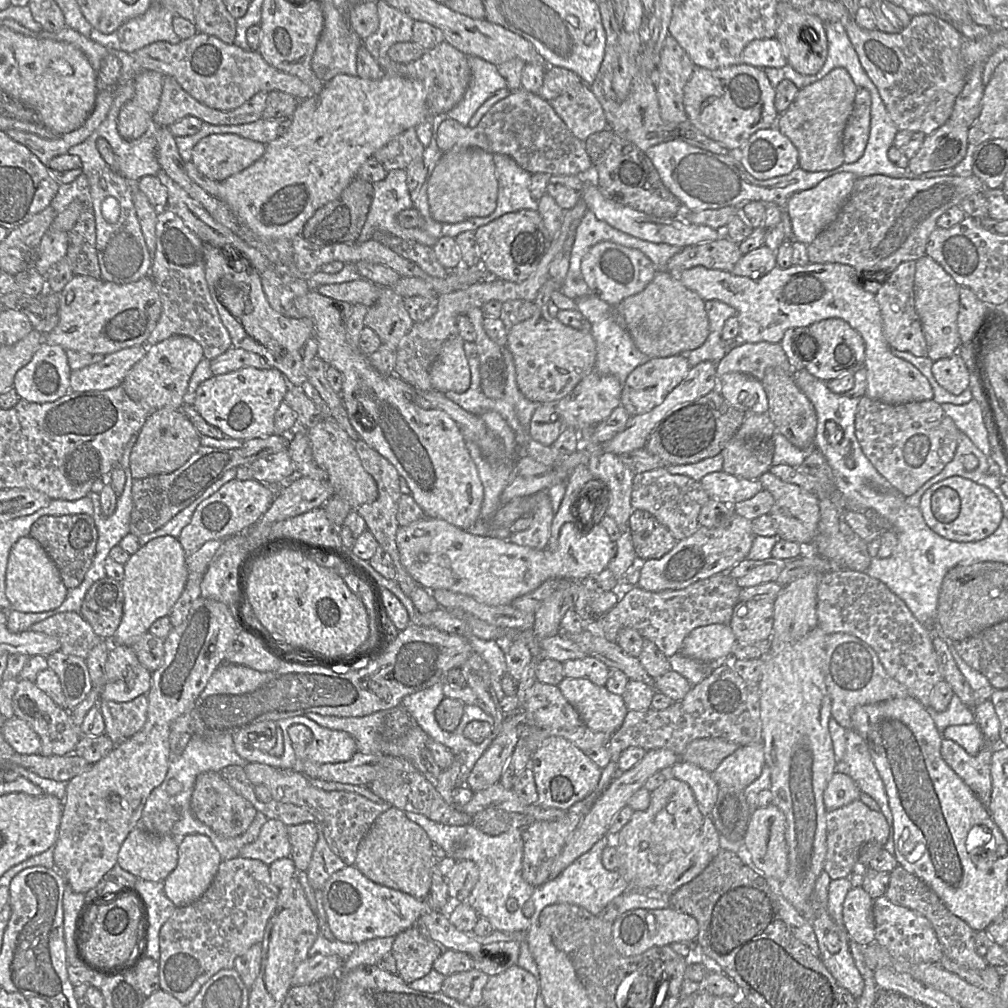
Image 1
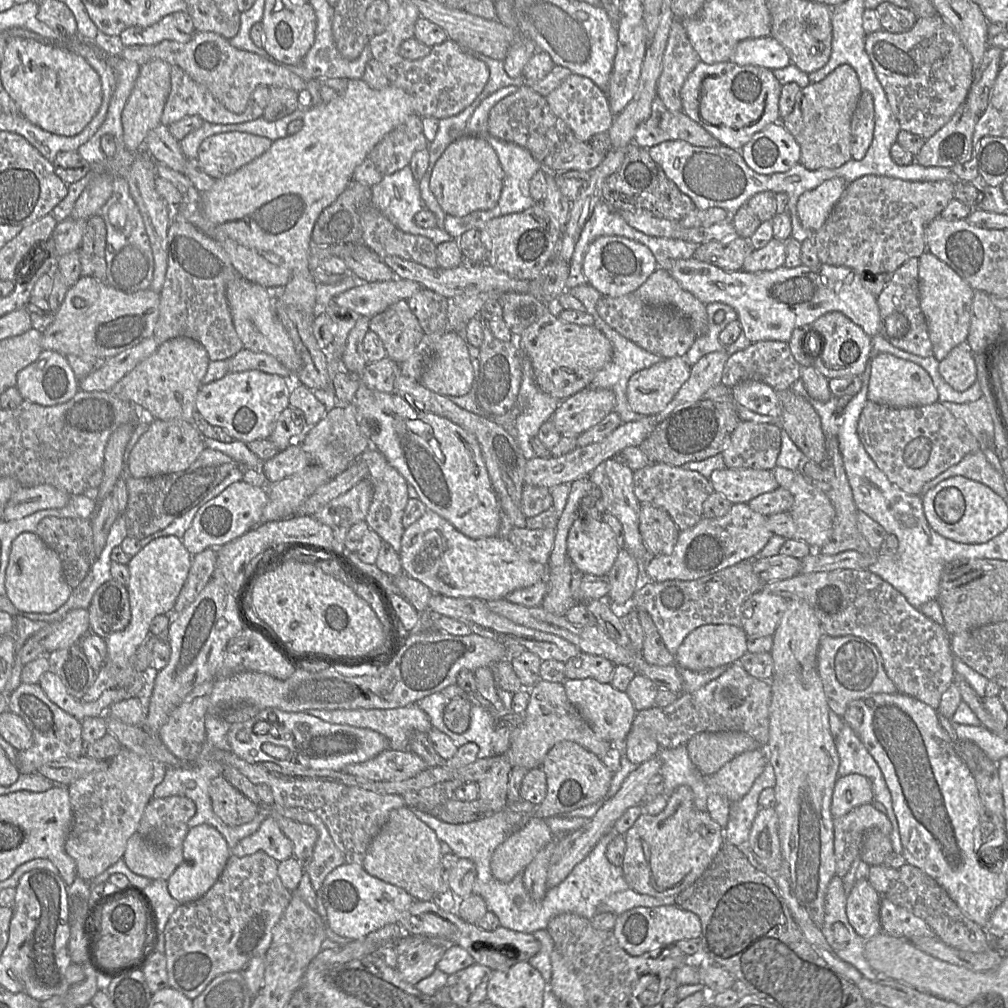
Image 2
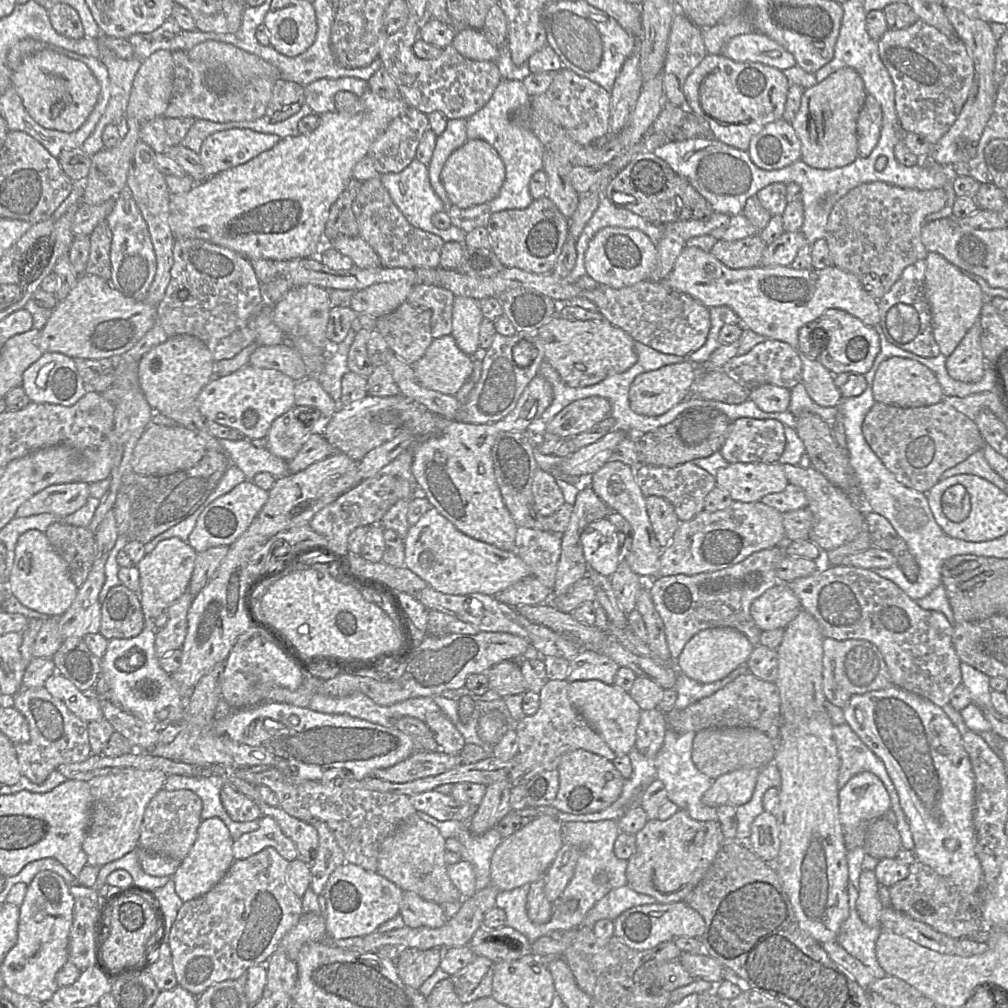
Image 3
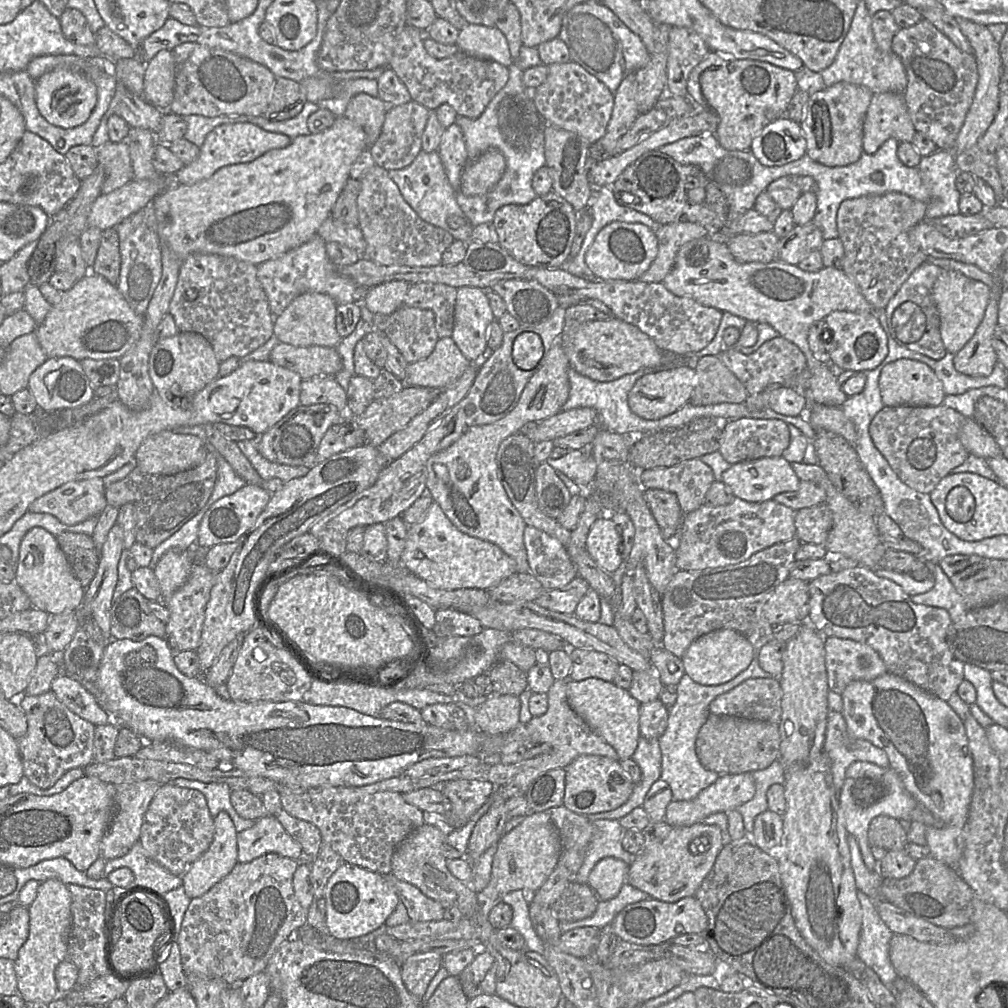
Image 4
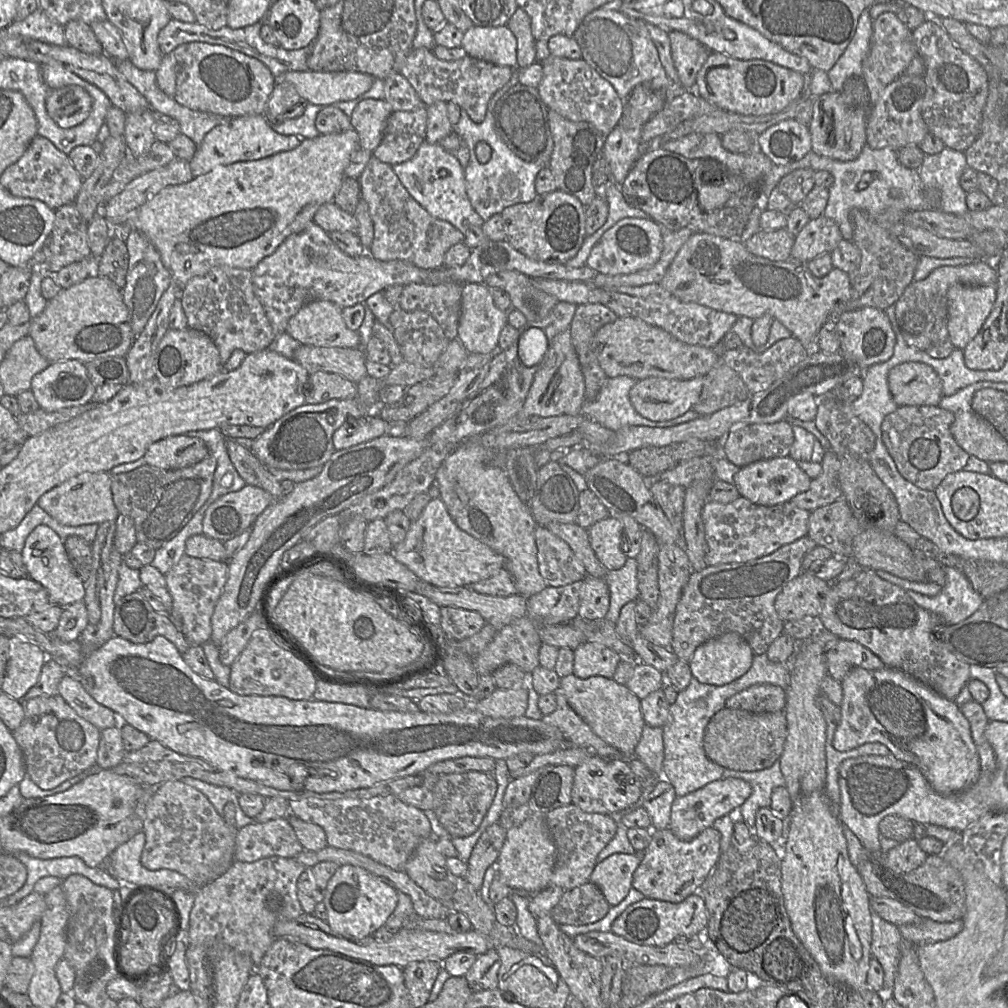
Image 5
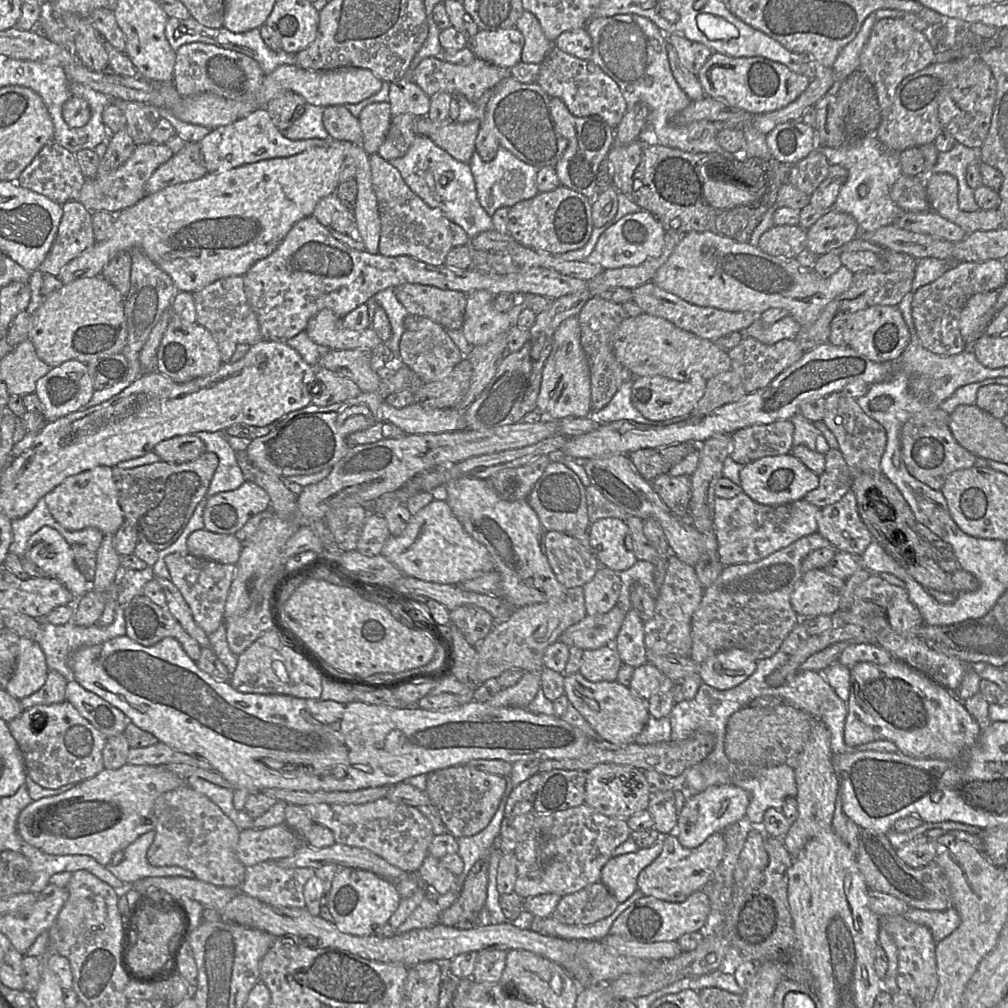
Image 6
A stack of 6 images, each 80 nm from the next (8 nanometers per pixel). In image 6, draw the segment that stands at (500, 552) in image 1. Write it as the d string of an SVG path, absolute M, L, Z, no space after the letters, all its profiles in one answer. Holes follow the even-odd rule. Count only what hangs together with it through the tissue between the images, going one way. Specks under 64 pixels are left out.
M435 499L411 517L401 535L390 536L381 555L403 575L440 584L455 585L495 569L486 547L465 531L447 501ZM614 517L604 518L590 525L589 543L601 565L616 572L631 568L638 560L631 549L631 535L627 524Z

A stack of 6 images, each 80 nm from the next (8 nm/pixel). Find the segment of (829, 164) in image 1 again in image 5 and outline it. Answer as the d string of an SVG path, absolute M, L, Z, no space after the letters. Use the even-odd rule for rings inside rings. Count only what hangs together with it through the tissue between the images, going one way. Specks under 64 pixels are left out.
M830 91L813 99L813 115L808 129L811 150L819 156L839 161L856 159L866 145L866 121L868 110L846 105L840 92Z

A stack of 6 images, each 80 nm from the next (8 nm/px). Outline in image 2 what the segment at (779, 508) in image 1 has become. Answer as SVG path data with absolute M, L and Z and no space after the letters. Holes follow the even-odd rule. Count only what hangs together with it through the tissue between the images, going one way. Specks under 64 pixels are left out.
M775 467L772 473L779 488L789 491L793 496L793 505L788 511L796 527L794 539L804 541L814 549L820 549L830 539L835 516L834 507L828 496L812 485L799 470Z

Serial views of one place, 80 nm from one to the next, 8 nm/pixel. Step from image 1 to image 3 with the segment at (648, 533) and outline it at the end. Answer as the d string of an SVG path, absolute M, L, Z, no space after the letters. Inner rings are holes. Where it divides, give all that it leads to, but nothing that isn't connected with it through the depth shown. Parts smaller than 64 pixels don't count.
M651 495L646 497L647 513L659 544L665 549L680 526L674 506L667 499Z

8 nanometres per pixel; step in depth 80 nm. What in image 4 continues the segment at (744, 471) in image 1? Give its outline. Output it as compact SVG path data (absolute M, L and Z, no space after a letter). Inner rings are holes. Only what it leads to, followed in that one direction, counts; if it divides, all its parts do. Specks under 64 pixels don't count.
M739 418L722 424L721 445L719 451L730 464L780 457L790 442L788 424L776 419Z

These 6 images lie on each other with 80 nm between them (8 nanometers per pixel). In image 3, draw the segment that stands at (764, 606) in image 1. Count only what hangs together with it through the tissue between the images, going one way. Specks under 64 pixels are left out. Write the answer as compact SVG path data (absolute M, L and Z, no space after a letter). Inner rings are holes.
M778 582L753 601L750 614L762 631L784 629L802 611L802 606L787 583Z

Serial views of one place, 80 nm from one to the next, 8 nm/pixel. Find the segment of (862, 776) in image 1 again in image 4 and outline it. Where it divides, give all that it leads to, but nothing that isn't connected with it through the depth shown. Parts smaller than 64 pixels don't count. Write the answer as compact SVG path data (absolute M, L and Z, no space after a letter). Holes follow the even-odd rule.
M828 711L823 752L831 763L832 778L838 799L846 770L852 763L863 761L884 768L889 767L889 759L884 750L867 740L849 736L841 712Z

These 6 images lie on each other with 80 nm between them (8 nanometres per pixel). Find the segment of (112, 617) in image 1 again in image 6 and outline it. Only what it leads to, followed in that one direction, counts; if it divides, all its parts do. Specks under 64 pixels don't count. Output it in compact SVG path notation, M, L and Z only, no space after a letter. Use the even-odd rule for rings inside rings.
M140 595L124 607L126 634L133 641L152 646L164 638L173 638L180 643L186 654L196 662L201 646L182 628L167 608L153 603Z

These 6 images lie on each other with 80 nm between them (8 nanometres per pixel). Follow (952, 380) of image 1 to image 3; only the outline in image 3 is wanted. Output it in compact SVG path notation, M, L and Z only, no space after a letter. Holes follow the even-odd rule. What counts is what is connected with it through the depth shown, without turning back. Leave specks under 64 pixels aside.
M977 320L947 357L945 367L954 380L976 383L984 376L986 359L981 349L980 336L981 326Z

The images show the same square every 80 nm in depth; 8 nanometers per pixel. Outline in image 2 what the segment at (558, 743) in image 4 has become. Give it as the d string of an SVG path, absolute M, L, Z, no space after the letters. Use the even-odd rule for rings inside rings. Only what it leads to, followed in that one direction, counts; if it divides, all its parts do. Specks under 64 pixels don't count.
M540 679L529 691L530 699L523 713L522 723L512 729L510 748L507 752L512 767L521 767L526 771L540 768L548 751L561 741L576 742L600 758L611 748L612 744L599 737L570 703L563 683Z

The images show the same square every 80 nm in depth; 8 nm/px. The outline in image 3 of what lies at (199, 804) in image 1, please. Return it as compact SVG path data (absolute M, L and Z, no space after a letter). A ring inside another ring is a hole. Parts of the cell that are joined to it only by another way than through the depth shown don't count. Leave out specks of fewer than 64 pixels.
M229 783L221 789L220 799L226 813L235 822L250 822L262 817L258 805Z

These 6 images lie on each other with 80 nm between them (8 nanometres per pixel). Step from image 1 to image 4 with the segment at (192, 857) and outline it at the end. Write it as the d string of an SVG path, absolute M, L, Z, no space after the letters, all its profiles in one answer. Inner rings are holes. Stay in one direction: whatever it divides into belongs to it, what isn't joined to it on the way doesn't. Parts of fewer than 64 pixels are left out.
M222 811L213 820L214 836L211 845L182 876L182 887L191 899L205 894L238 863L238 833L232 819Z

